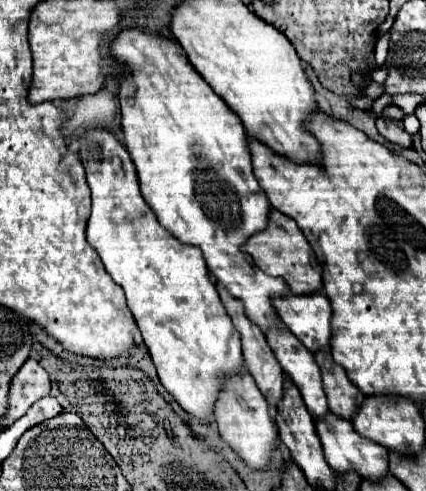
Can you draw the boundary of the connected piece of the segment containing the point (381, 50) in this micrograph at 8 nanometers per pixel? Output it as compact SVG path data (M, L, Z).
M381 36L375 44L375 68L381 68L383 62L385 62L385 56L387 56L387 50L389 50L389 36Z

